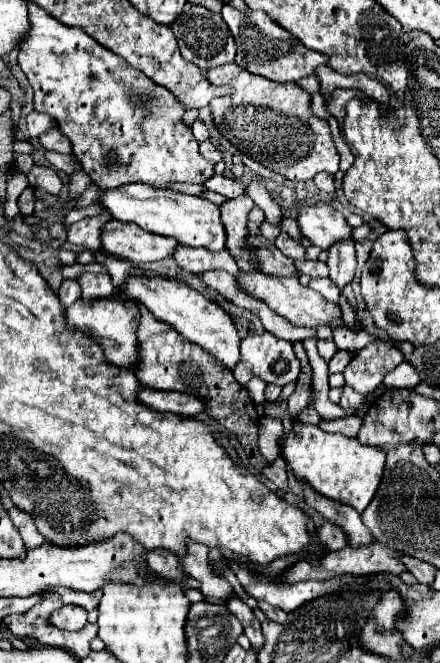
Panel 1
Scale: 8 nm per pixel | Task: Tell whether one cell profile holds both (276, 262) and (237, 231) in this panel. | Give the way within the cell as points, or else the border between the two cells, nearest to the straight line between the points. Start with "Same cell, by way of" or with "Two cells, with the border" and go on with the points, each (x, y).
Two cells, with the border (255, 206), (248, 213), (246, 245), (253, 249), (253, 262), (258, 266), (258, 270)

